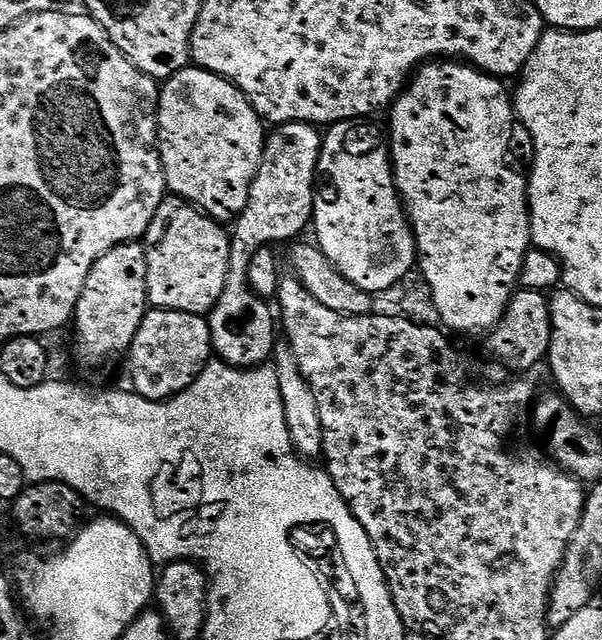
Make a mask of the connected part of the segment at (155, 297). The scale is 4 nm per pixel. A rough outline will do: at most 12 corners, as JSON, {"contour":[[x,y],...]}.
{"contour":[[165,199],[142,237],[152,308],[203,316],[231,242],[195,204]]}

